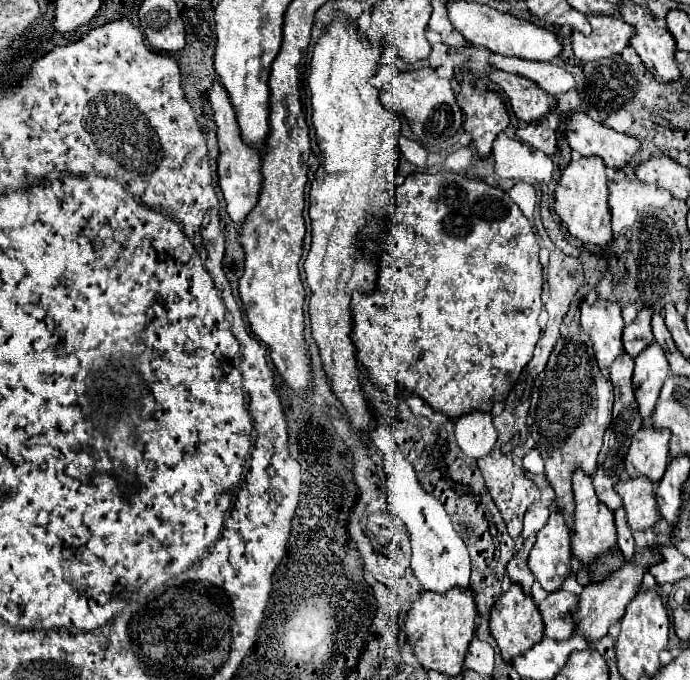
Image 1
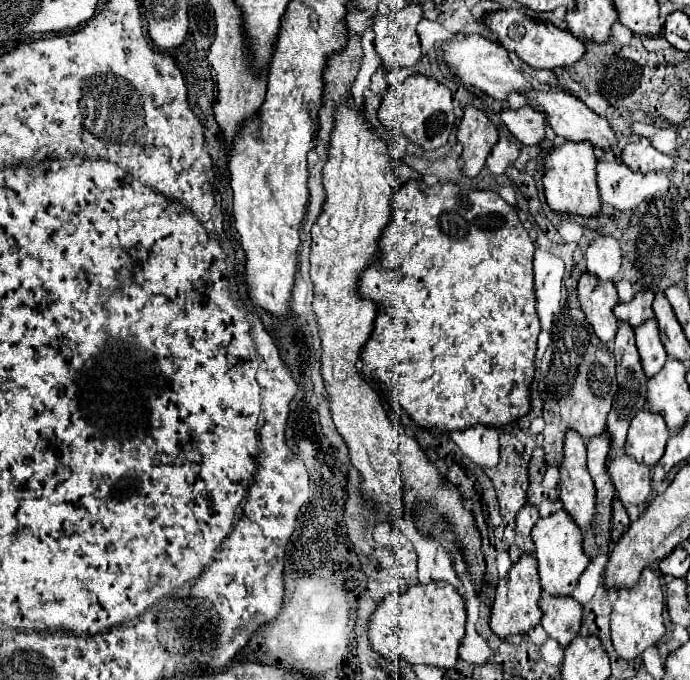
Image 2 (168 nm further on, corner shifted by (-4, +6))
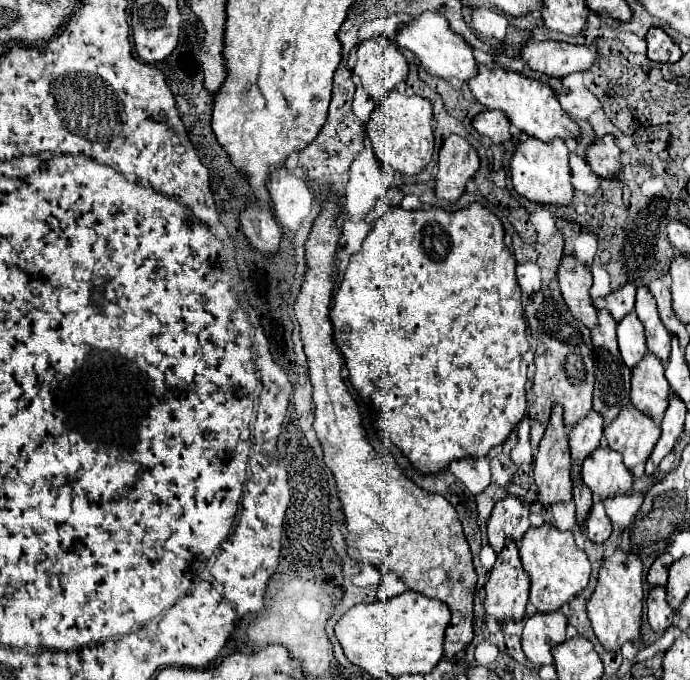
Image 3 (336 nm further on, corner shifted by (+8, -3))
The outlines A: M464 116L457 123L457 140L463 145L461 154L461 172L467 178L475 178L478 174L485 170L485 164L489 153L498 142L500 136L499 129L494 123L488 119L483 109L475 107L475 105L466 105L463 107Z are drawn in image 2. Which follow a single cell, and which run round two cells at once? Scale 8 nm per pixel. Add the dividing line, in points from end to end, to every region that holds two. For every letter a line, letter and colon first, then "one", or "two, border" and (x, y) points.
A: one

